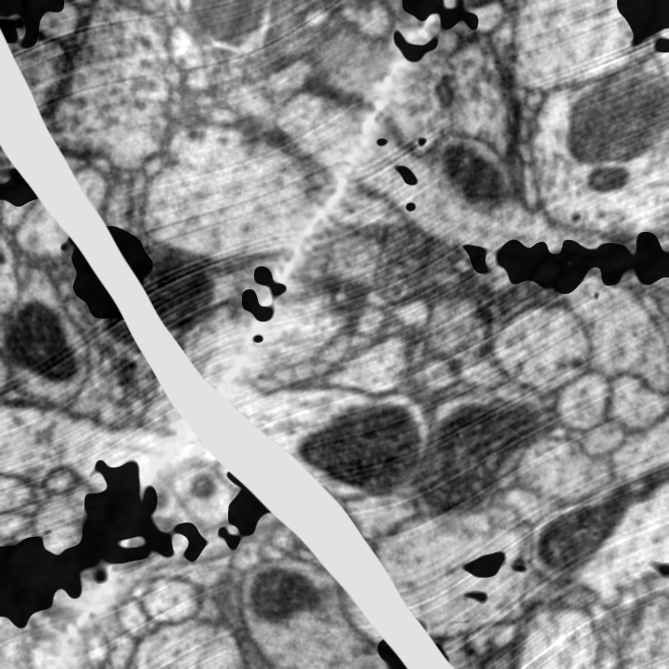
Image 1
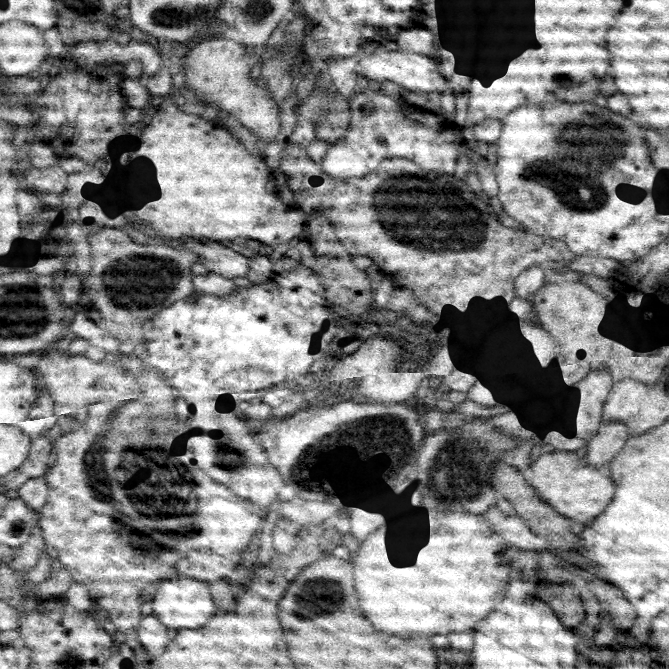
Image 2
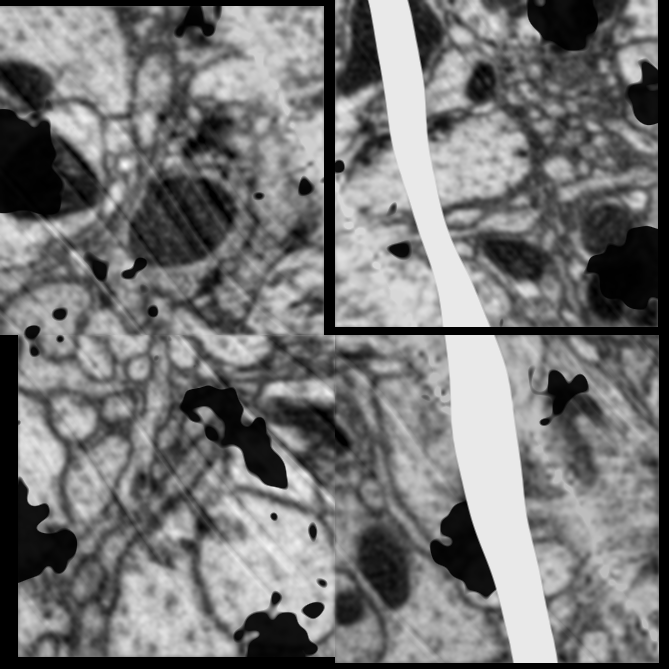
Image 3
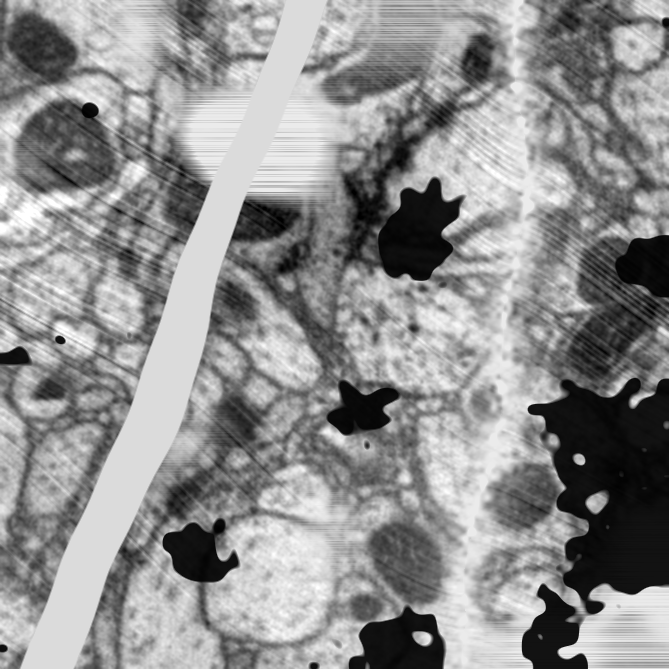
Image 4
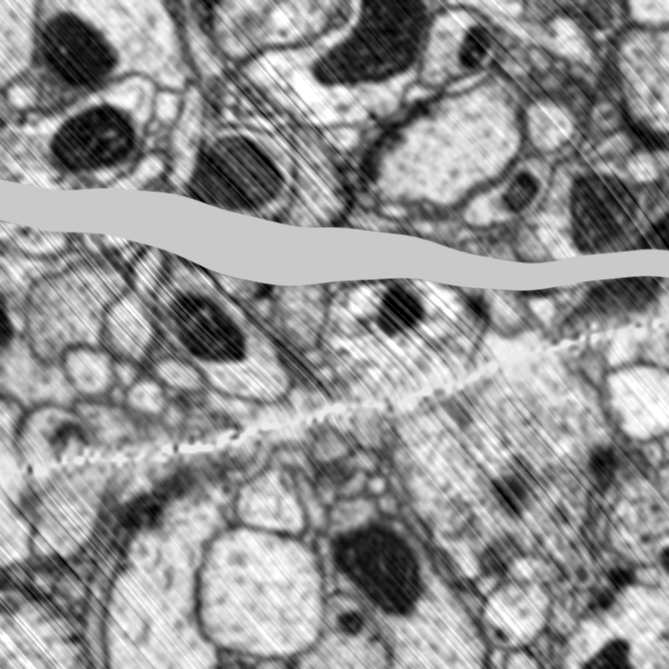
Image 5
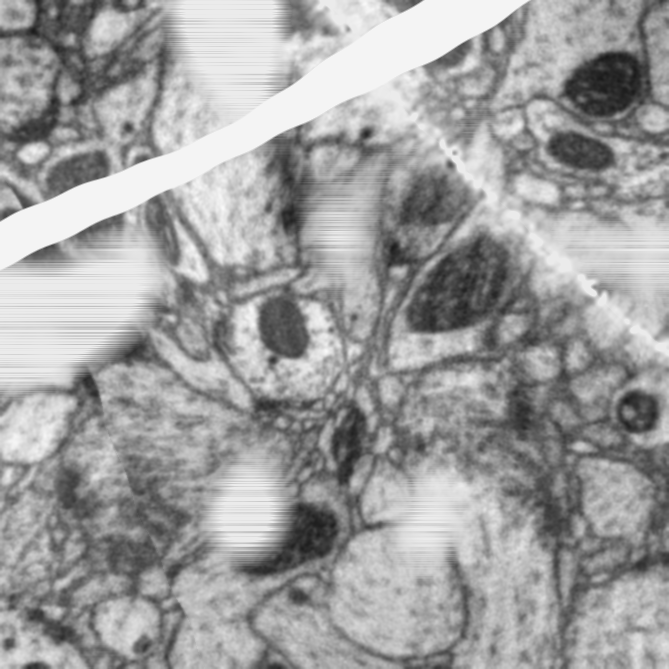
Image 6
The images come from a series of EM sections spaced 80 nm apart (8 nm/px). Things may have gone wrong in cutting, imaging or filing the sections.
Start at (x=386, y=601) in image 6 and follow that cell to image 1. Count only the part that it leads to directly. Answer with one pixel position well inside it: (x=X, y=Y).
(x=449, y=576)

